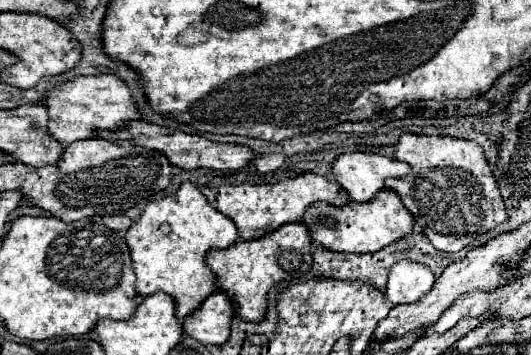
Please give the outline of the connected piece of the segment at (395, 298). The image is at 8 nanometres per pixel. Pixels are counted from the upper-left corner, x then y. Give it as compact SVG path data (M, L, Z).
M402 260L392 266L386 286L386 298L392 304L410 304L428 294L434 286L434 274L416 262Z

